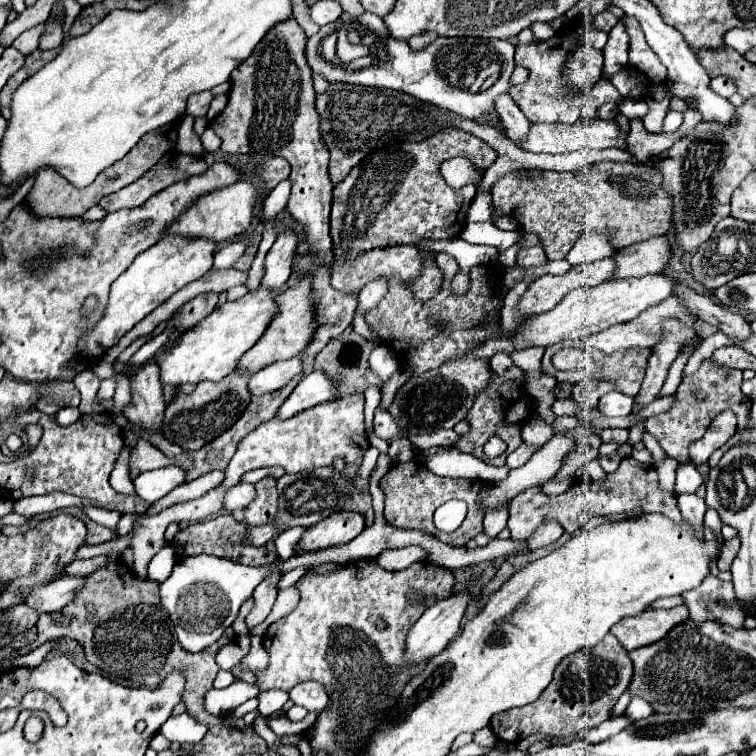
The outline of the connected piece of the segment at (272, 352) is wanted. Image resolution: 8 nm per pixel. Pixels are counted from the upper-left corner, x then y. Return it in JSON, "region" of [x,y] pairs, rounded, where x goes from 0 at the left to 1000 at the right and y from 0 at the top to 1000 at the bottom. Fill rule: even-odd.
{"region":[[[398,369],[390,380],[369,388],[364,393],[366,401],[366,417],[361,419],[361,427],[356,427],[356,438],[351,438],[351,443],[345,443],[345,448],[340,451],[340,459],[332,459],[332,464],[327,464],[319,472],[319,480],[313,483],[313,491],[327,491],[327,493],[340,493],[348,485],[364,480],[364,478],[377,478],[390,472],[393,467],[398,467],[409,451],[411,443],[417,438],[417,411],[414,411],[414,385],[409,377],[409,369]]]}

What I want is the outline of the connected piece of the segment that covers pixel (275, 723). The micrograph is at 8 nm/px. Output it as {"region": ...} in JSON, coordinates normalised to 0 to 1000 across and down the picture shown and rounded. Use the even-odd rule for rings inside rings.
{"region":[[[369,939],[356,947],[353,947],[352,956],[356,963],[368,974],[398,971],[403,968],[411,956],[417,955],[421,948],[418,940],[409,942],[409,946],[396,955],[382,954],[380,946],[373,939]]]}

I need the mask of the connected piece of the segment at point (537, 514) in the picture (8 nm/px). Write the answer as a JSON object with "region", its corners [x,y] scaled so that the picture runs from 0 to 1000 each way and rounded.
{"region":[[[837,604],[821,607],[821,615],[816,618],[816,623],[803,626],[803,631],[798,636],[776,636],[774,647],[771,647],[771,636],[766,636],[755,647],[758,647],[758,655],[753,655],[753,649],[747,649],[742,655],[721,655],[716,649],[716,644],[702,644],[702,647],[687,652],[687,657],[681,657],[673,665],[671,697],[676,702],[676,713],[694,716],[724,687],[739,689],[750,705],[761,708],[782,684],[835,679],[837,671],[843,671],[843,668],[848,668],[851,676],[856,679],[856,668],[861,668],[861,665],[869,665],[872,671],[885,673],[885,687],[890,687],[893,692],[903,689],[901,676],[896,673],[896,660],[872,647],[869,623],[864,618],[851,618]]]}

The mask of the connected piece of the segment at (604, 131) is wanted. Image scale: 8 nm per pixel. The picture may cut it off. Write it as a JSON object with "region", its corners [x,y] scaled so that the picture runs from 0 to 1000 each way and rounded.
{"region":[[[776,160],[776,163],[758,163],[758,165],[745,165],[745,163],[705,163],[694,187],[689,189],[681,189],[684,194],[694,197],[694,200],[702,200],[702,202],[758,202],[758,200],[766,200],[766,197],[774,197],[774,194],[787,194],[787,197],[803,197],[803,194],[824,194],[829,197],[827,192],[827,181],[819,179],[819,168],[813,160]]]}

